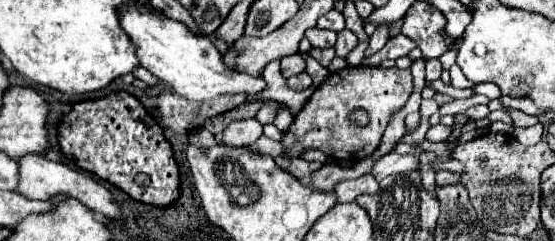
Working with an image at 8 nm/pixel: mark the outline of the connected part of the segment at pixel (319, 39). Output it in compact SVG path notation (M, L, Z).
M313 27L313 29L309 29L309 31L305 33L305 37L307 37L309 43L311 43L311 47L319 47L319 49L333 47L333 45L335 45L335 35L337 35L337 33L333 33L333 31L317 29L317 27Z

